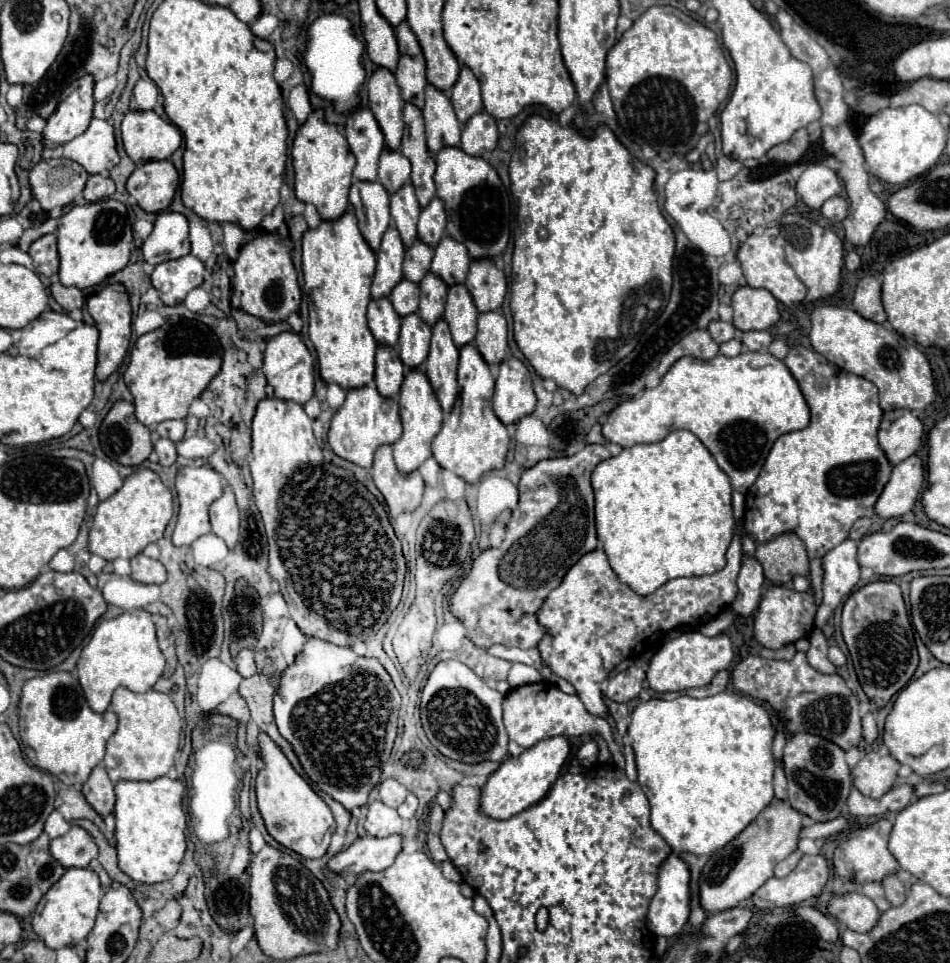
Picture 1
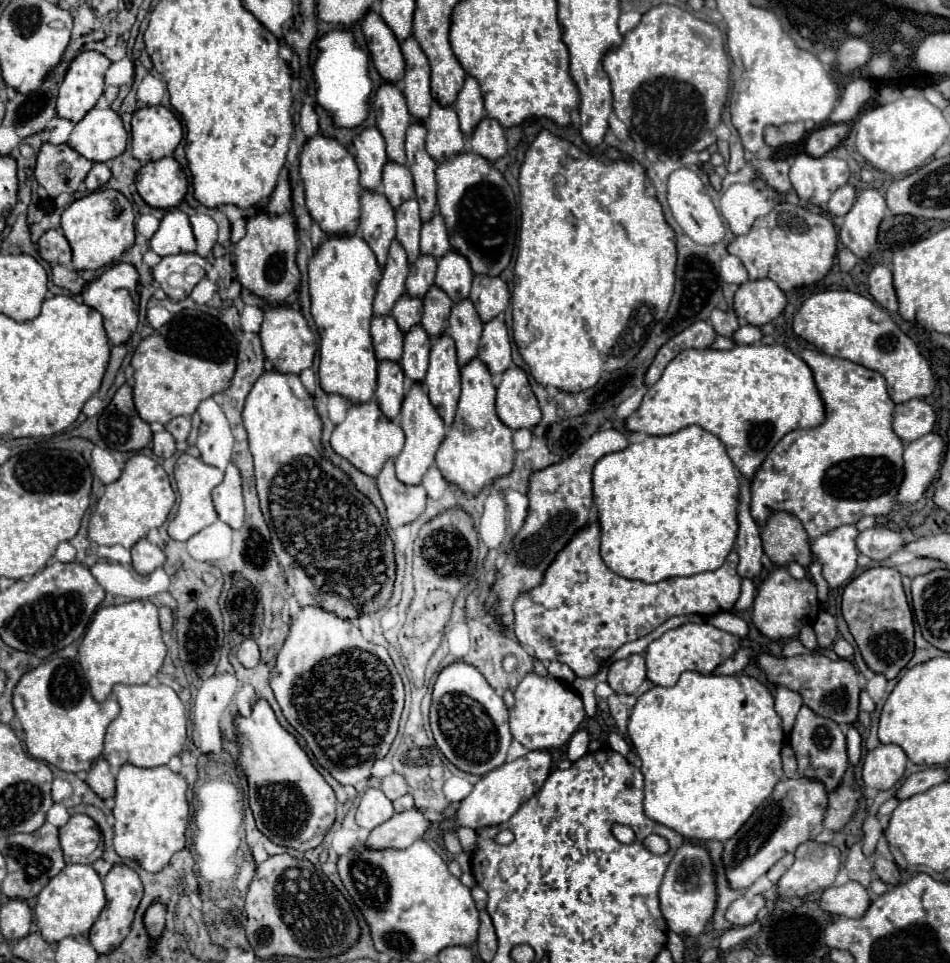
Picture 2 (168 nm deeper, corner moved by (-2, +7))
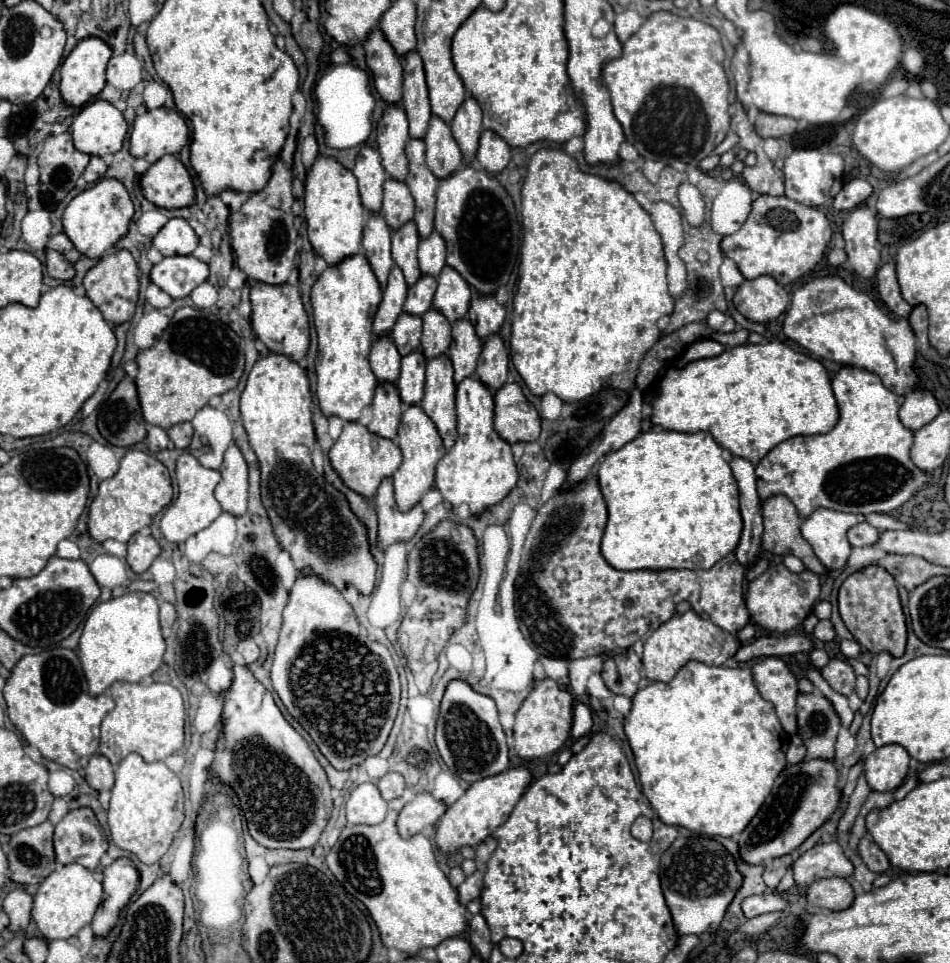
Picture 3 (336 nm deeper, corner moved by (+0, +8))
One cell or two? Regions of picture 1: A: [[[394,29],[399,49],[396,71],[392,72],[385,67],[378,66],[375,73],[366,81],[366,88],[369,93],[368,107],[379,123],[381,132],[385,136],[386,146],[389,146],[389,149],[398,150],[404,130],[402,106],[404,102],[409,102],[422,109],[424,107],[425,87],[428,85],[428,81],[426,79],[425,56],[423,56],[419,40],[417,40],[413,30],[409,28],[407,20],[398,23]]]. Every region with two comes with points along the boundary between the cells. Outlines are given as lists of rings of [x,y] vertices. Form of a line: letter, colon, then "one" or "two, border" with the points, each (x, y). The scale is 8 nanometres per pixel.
A: two, border (394, 72), (393, 76), (400, 96), (404, 101)

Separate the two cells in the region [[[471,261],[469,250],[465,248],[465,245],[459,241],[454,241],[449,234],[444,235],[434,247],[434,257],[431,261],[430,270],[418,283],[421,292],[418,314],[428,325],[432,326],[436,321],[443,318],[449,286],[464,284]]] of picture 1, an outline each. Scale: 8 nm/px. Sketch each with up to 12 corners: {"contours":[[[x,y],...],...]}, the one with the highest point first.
{"contours":[[[446,234],[430,270],[446,285],[464,284],[472,258]],[[431,270],[418,284],[418,314],[443,318],[449,286]]]}

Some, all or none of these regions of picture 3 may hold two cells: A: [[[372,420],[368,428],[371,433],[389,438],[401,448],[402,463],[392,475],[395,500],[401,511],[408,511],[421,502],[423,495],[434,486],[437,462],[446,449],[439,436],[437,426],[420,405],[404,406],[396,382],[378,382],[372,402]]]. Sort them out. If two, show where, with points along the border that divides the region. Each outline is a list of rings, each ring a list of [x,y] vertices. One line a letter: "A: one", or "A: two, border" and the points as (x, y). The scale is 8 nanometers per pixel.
A: two, border (405, 407), (398, 422), (394, 439)

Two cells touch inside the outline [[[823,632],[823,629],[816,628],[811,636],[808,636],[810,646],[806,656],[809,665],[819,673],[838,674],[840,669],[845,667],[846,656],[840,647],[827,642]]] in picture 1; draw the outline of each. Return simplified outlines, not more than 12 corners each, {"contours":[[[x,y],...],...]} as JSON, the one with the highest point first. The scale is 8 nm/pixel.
{"contours":[[[816,628],[808,636],[806,656],[813,669],[824,674],[838,674],[828,658],[823,629]],[[835,644],[828,646],[828,658],[836,668],[845,667],[846,656]]]}

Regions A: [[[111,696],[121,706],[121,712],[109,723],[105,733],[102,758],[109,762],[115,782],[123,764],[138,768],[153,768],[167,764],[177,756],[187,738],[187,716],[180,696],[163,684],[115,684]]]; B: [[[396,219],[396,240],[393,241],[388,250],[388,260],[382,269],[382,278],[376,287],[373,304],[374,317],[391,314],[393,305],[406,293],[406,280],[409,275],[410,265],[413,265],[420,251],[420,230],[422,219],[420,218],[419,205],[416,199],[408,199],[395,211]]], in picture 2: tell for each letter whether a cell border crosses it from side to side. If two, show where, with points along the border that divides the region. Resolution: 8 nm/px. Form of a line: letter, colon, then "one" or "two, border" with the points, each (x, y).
A: one
B: two, border (396, 238), (404, 251), (410, 264)

